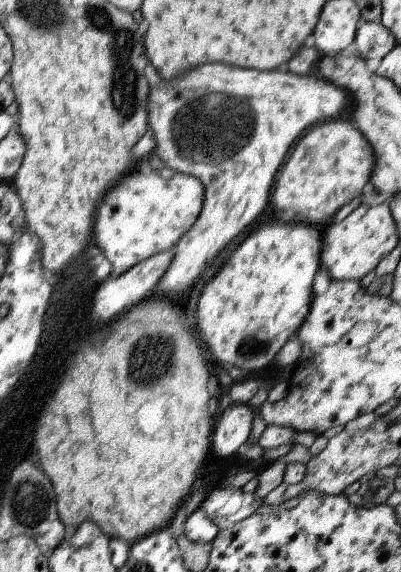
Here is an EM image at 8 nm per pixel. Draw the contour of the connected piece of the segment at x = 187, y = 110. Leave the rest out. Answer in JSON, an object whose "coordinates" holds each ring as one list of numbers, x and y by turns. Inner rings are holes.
{"coordinates":[[204,63,204,65,200,65,200,67,192,69,192,71,188,71,186,75,176,77,176,79,170,79,170,81,162,79,156,87,152,87,152,91,150,91,148,97,150,97,150,99,148,99,148,125,150,125,150,129,154,132,154,155,159,157,160,161,162,161,162,165,198,178,202,182,204,188,203,206,200,215,196,218,194,225,182,235,179,242,173,248,172,263,168,266,163,278,155,286,152,297,160,292,162,295,165,295,171,292,184,293,186,289,191,291,194,283,197,281,196,279,201,277,201,273,208,267,208,263,214,259,215,255,218,255,226,245,230,245,244,229,248,229,250,223,254,223,254,221,260,217,260,213,262,213,264,207,268,205,274,175,276,175,276,171,280,169,280,165,282,165,282,161,284,161,284,157,286,157,290,145,294,145,294,141,296,141,300,135,304,135,302,129,308,131,309,128,316,125,318,122,322,123,326,120,334,119,335,117,347,116,349,105,346,91,331,84,316,73,292,75,292,73,288,73,288,71,278,71,278,69,274,69,274,71,254,71,254,69,230,67,230,65,224,65,224,63,208,63,208,65]]}

